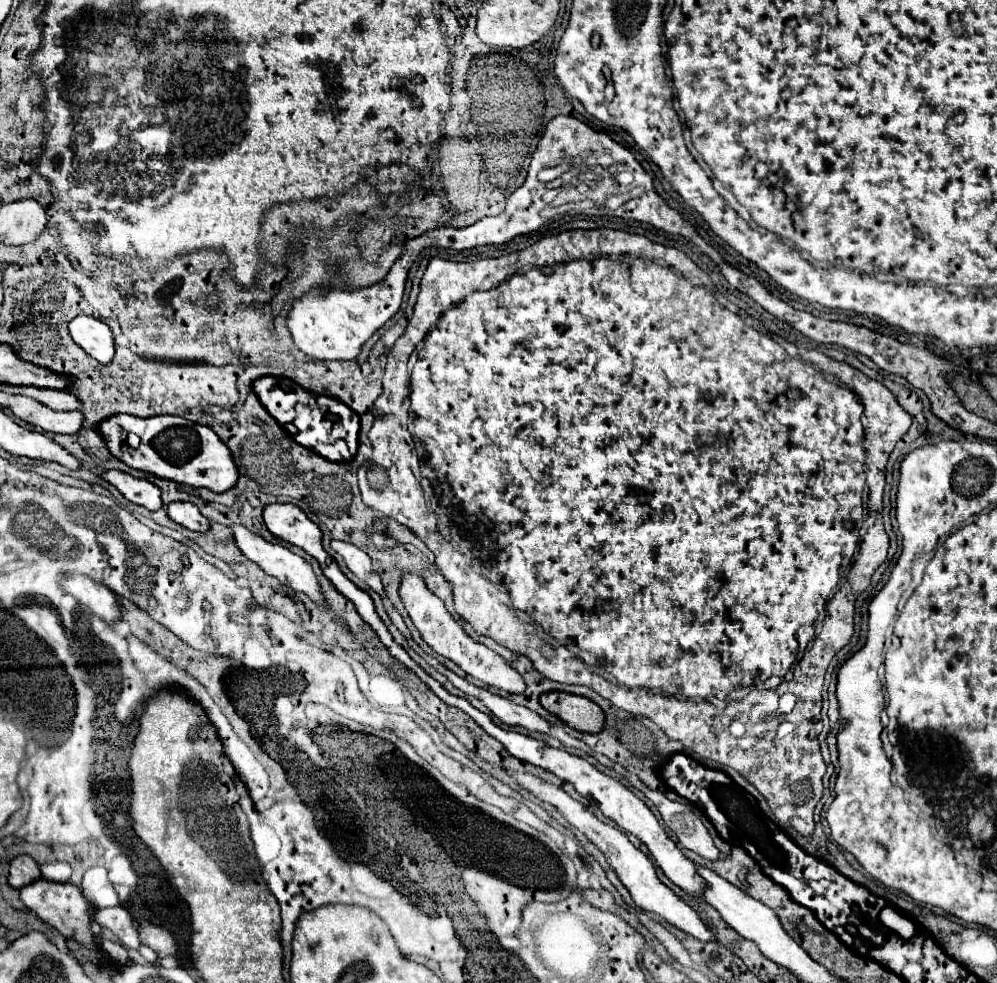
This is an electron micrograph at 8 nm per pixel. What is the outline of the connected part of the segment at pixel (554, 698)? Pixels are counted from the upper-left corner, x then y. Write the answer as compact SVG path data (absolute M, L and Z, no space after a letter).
M545 692L541 694L539 702L543 708L547 708L551 714L579 732L597 734L603 730L603 710L585 696L573 696L567 692Z

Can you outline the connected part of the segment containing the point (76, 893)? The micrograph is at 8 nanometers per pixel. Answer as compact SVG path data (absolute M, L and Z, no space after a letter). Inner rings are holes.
M37 880L25 888L21 888L21 900L23 904L33 912L37 914L37 918L45 924L49 924L51 928L55 928L57 932L61 932L65 938L73 938L77 942L81 942L81 946L93 950L97 946L95 942L95 934L91 932L91 920L93 920L93 914L95 914L95 908L93 904L83 896L81 888L71 884L71 882L65 882L65 884L59 884L59 882L49 882L49 880Z

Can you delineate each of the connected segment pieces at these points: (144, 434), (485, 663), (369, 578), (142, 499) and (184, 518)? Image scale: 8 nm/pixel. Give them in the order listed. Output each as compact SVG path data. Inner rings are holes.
M115 414L105 418L97 426L101 438L105 440L109 452L129 464L131 468L143 470L147 474L175 480L179 484L189 484L195 488L209 488L213 492L225 492L237 484L237 468L233 464L229 448L217 438L217 434L201 424L193 424L179 416L151 416L137 418L129 414ZM129 432L141 438L137 450L129 448L123 440Z
M403 574L401 584L399 584L399 596L403 600L403 606L413 620L415 628L419 630L421 638L443 658L455 662L467 676L483 682L485 686L493 686L499 690L505 690L509 694L523 694L525 692L525 680L517 670L513 670L499 654L489 650L487 646L471 640L465 630L453 620L453 616L447 612L443 602L431 594L431 590L425 586L423 578L417 574Z
M331 540L331 548L343 556L347 568L357 576L361 578L371 590L375 590L381 598L385 596L385 590L383 590L383 584L381 584L381 578L373 572L371 568L371 558L357 546L349 544L349 542L341 542L341 540Z
M105 470L101 478L113 484L133 504L139 504L147 510L159 510L163 506L161 490L145 478L135 478L121 470Z
M171 502L167 504L167 516L189 528L189 530L195 530L195 532L207 532L209 530L209 520L199 512L199 508L191 502Z

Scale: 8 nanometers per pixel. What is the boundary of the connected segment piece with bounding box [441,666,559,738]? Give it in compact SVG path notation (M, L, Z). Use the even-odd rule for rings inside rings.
M445 666L441 668L441 672L453 682L455 688L459 688L463 694L467 696L475 696L479 698L503 724L509 724L509 726L523 726L527 730L535 730L535 732L543 732L543 734L549 734L549 736L555 736L559 738L559 728L557 726L551 726L547 720L543 720L539 714L535 714L533 710L525 708L525 706L519 706L519 704L513 704L511 700L503 698L503 696L497 696L485 688L477 688L473 684L469 684L465 678L453 674L451 670L447 670Z

